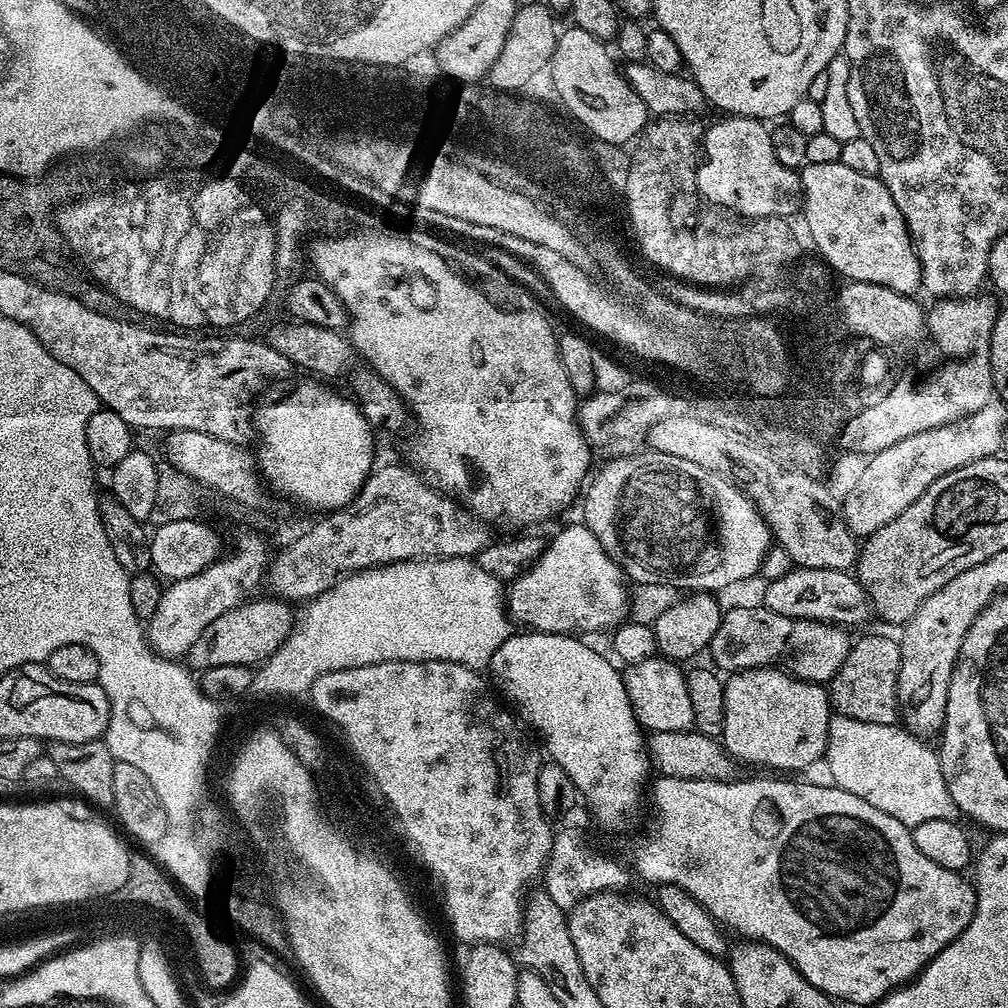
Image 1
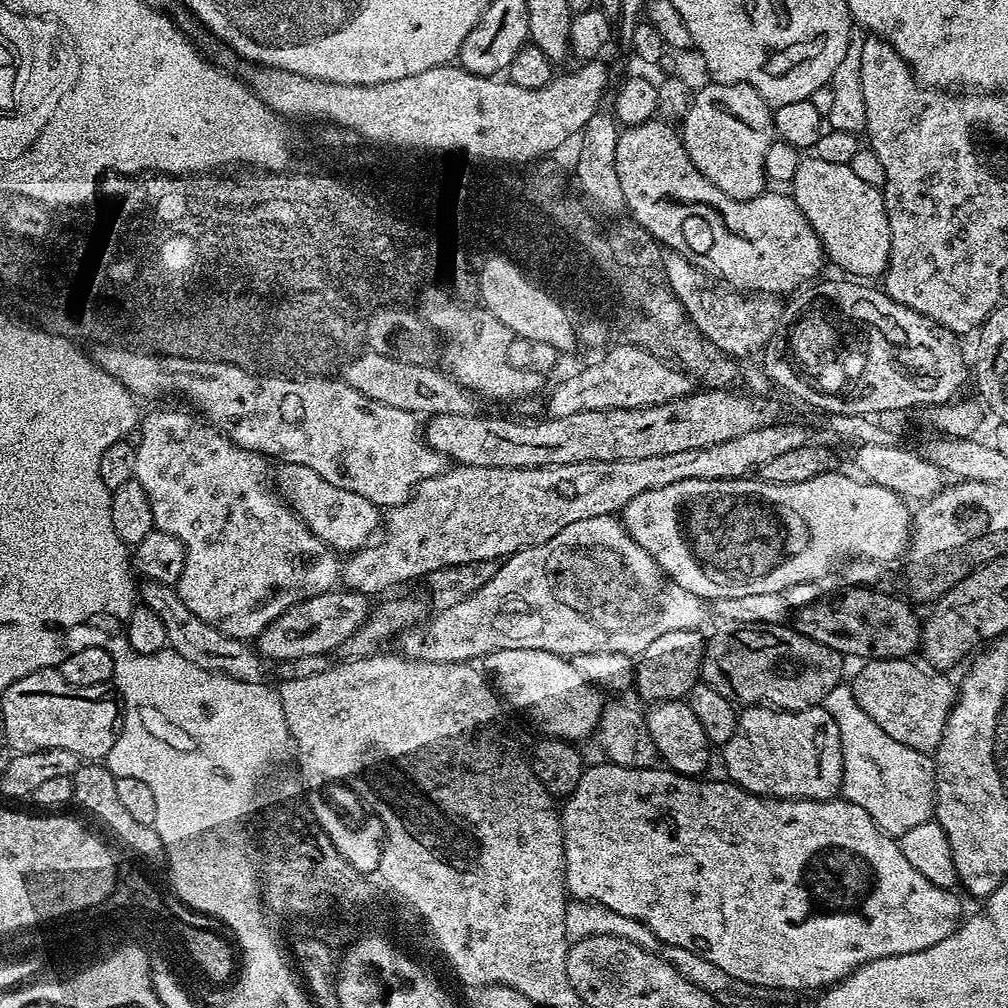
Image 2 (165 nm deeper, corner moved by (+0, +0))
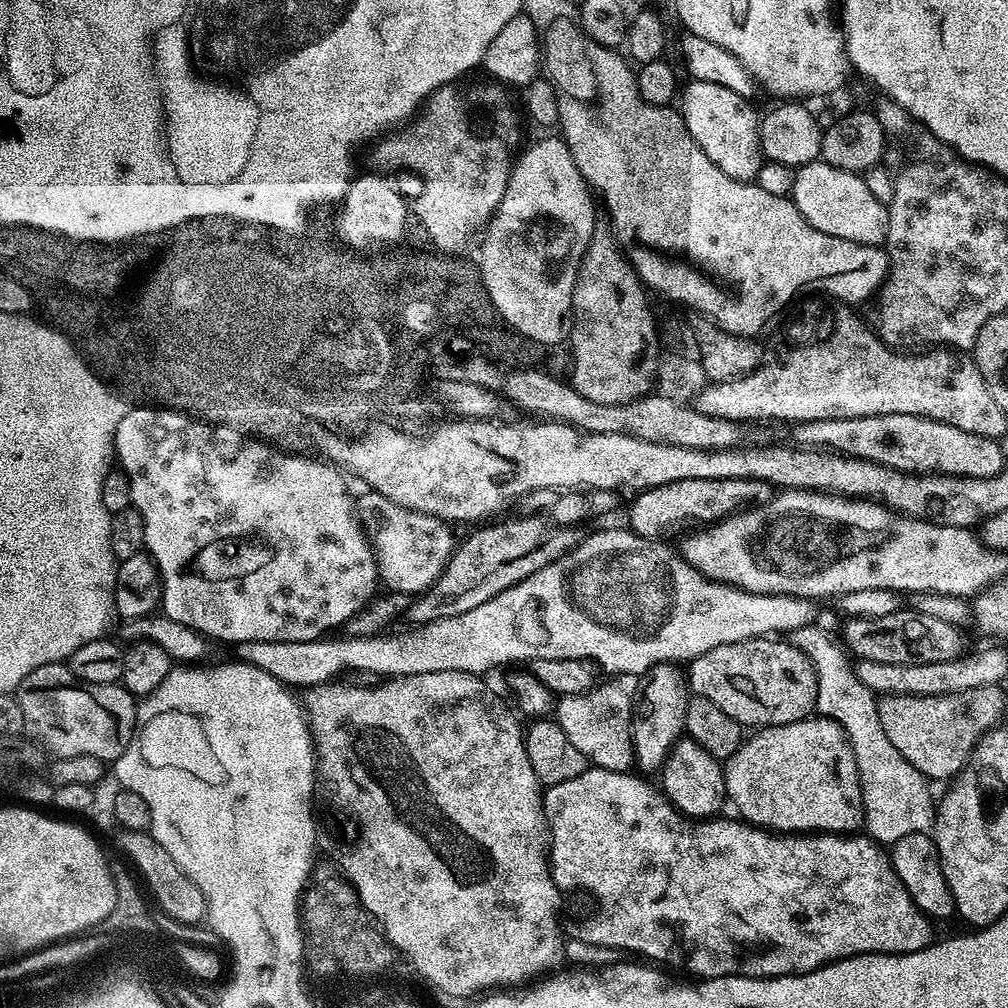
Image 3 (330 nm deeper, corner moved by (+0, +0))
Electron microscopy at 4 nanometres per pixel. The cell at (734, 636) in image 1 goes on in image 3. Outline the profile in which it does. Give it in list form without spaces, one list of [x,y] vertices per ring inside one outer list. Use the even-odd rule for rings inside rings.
[[[784,638],[730,642],[706,650],[687,665],[686,679],[692,696],[710,698],[748,730],[773,728],[807,720],[813,715],[818,694],[814,666],[800,648]]]

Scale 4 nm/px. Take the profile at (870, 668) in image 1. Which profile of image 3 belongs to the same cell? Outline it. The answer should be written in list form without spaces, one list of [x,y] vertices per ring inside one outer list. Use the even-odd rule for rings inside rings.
[[[987,684],[960,694],[905,696],[885,695],[878,702],[886,738],[925,779],[949,781],[968,764],[980,737],[997,727],[1006,712],[1001,685]]]

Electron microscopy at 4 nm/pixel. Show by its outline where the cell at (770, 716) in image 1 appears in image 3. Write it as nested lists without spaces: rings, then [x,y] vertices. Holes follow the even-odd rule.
[[[813,715],[807,720],[779,724],[773,728],[761,728],[753,731],[752,736],[741,743],[740,748],[726,763],[724,769],[724,790],[730,804],[733,804],[740,813],[741,821],[755,824],[757,828],[765,829],[773,834],[852,834],[863,825],[864,822],[864,798],[862,794],[862,782],[858,762],[854,758],[854,750],[838,722],[829,720],[826,716]]]

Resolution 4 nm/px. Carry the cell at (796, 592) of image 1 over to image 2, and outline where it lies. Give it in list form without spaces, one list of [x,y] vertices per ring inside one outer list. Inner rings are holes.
[[[841,587],[841,592],[808,604],[796,616],[797,632],[830,646],[841,657],[861,656],[861,661],[876,659],[902,659],[911,657],[912,651],[922,644],[922,620],[916,617],[911,603],[903,604],[899,595],[876,592],[873,588]]]

